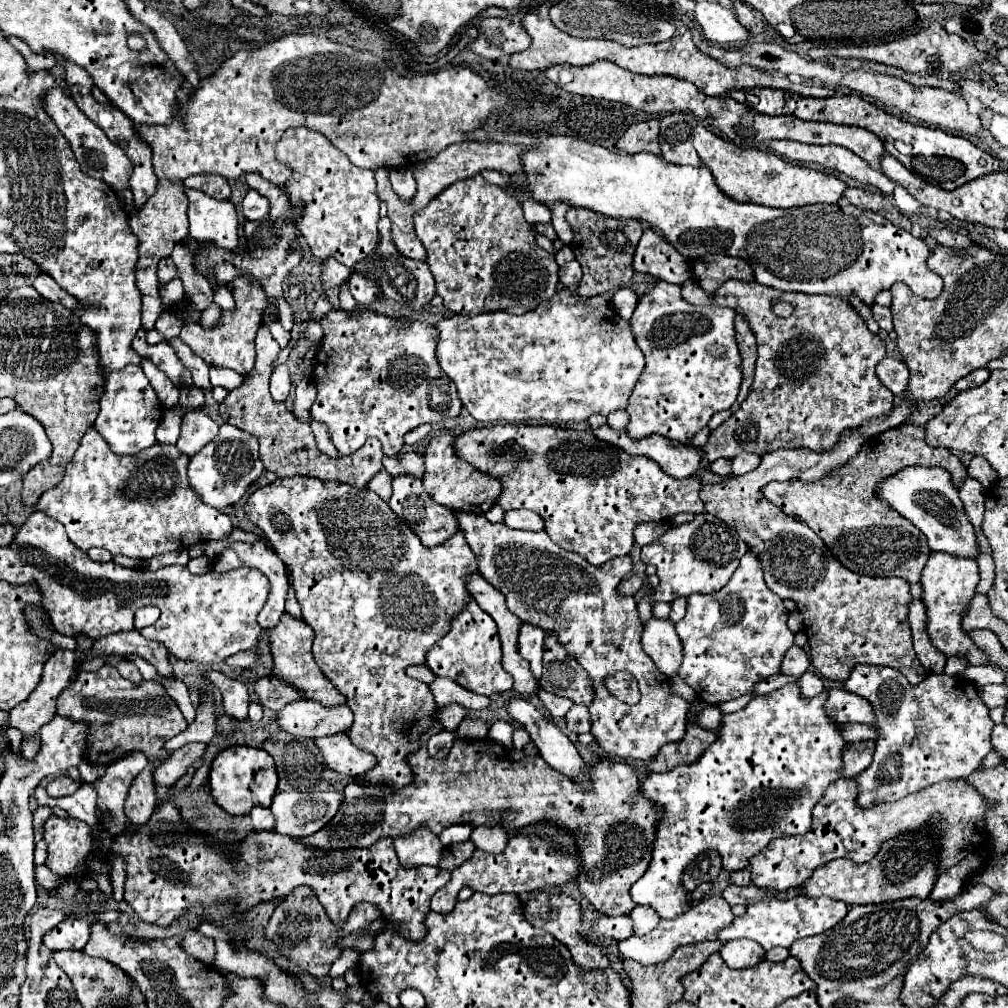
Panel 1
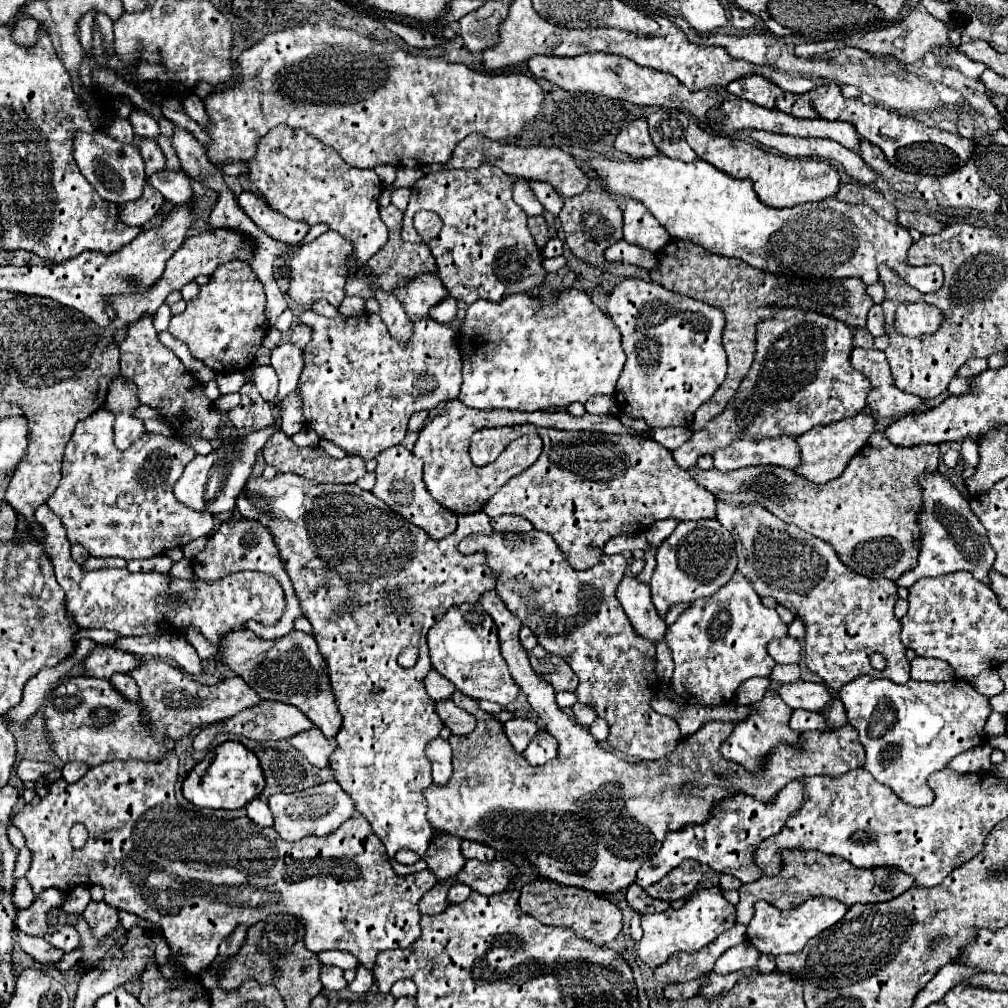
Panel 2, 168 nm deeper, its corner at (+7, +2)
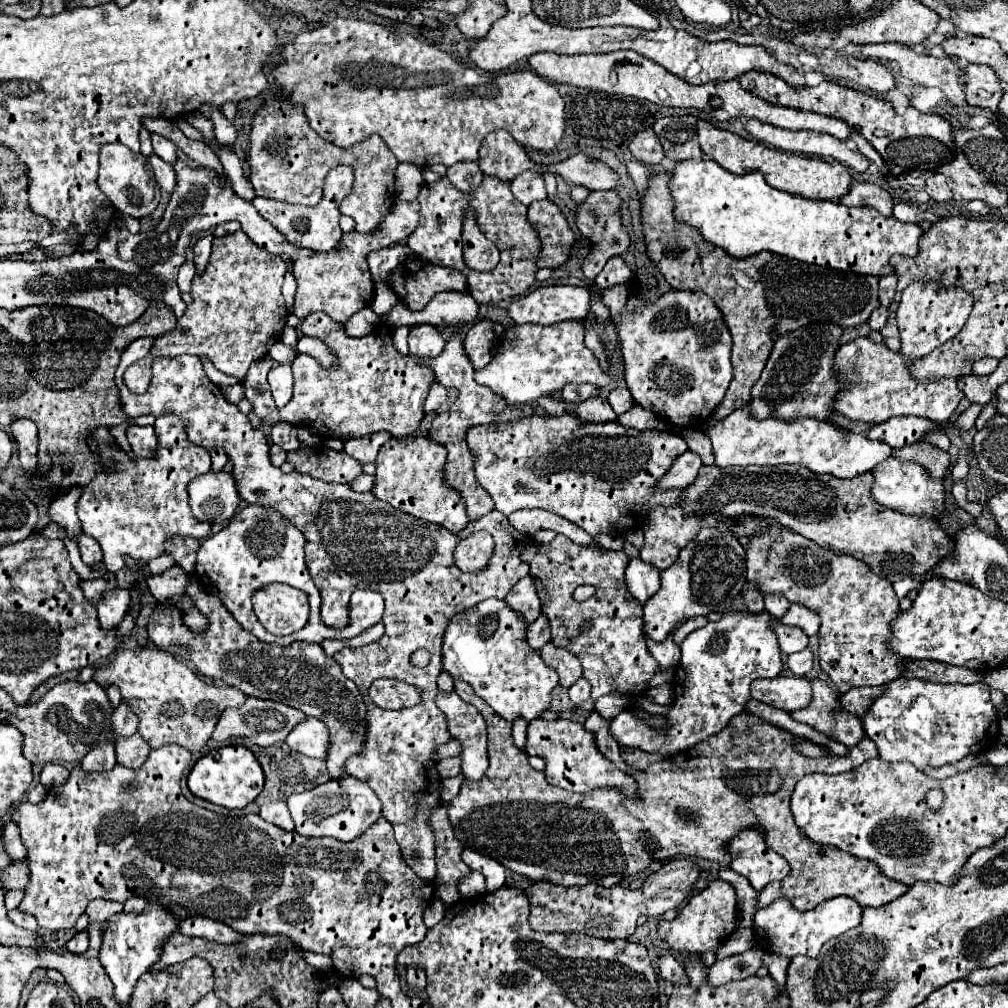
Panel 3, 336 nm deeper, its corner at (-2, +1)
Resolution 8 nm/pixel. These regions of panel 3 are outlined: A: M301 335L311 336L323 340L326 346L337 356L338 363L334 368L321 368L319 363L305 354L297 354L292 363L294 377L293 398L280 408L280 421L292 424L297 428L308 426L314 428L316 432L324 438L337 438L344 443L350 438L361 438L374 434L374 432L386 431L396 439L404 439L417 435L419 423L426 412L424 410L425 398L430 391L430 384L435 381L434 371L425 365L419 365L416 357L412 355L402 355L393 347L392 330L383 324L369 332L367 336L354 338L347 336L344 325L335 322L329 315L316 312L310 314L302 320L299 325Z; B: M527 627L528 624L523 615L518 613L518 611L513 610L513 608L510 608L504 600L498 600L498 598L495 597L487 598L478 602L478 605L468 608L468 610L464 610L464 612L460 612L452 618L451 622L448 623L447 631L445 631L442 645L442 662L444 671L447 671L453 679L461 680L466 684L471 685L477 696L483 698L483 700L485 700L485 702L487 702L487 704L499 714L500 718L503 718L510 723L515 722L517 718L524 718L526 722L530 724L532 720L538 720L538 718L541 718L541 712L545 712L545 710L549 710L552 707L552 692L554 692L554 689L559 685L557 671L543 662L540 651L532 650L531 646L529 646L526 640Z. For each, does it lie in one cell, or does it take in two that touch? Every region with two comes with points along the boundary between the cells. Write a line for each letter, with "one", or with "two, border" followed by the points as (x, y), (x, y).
A: one
B: one

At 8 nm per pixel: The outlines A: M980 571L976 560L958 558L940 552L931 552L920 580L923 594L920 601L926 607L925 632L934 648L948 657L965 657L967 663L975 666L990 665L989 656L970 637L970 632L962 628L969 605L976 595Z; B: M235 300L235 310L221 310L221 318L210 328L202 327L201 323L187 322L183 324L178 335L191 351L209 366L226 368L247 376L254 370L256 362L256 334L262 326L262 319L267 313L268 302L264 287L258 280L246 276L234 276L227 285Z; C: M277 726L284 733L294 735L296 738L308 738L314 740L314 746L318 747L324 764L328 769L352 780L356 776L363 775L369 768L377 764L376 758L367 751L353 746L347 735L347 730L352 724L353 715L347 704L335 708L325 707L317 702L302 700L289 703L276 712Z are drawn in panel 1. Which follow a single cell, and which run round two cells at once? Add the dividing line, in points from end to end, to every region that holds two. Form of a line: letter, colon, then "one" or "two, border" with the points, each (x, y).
A: one
B: one
C: two, border (346, 733), (336, 732), (313, 739)

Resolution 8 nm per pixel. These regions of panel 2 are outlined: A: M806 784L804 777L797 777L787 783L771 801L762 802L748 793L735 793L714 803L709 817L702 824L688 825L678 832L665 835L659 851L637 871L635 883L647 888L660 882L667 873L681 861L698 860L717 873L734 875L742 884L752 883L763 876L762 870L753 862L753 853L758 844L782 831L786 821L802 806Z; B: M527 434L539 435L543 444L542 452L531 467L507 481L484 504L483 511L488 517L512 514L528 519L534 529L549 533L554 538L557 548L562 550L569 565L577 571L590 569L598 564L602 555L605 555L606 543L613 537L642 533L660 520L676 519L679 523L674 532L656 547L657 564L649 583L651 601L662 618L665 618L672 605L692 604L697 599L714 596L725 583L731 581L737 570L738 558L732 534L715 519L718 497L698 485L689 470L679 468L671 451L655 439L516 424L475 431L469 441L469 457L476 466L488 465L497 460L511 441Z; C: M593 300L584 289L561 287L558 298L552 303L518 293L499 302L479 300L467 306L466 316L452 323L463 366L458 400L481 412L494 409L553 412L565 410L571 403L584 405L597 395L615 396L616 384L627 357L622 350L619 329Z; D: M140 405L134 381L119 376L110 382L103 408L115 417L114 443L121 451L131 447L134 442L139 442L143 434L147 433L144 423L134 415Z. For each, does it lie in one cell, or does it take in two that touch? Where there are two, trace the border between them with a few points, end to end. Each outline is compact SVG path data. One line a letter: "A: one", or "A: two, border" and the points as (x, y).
A: one
B: two, border (714, 519), (703, 517), (679, 522)
C: one
D: one

